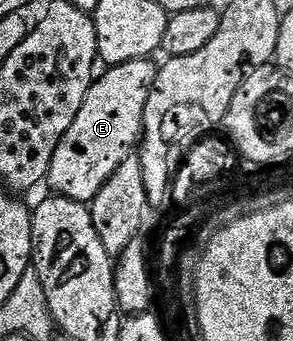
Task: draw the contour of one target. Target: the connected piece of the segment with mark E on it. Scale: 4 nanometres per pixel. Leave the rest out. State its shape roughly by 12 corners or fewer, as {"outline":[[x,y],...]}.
{"outline":[[158,66],[106,68],[51,155],[47,185],[86,203],[134,156]]}

